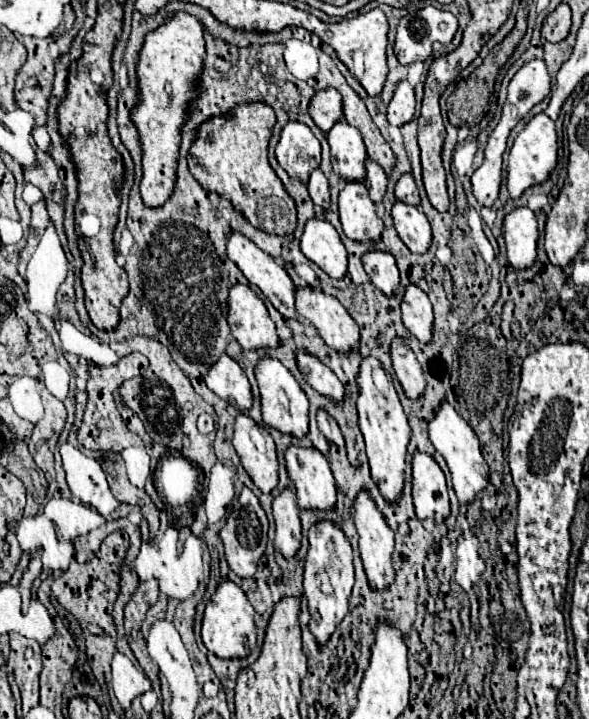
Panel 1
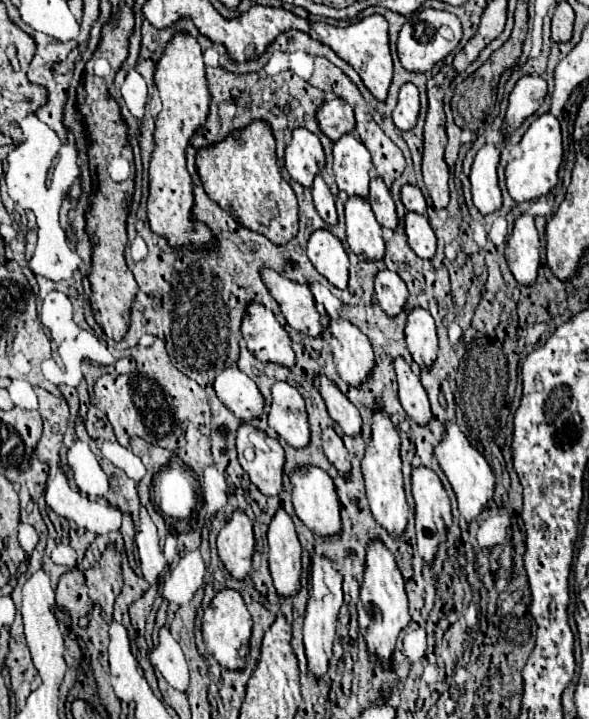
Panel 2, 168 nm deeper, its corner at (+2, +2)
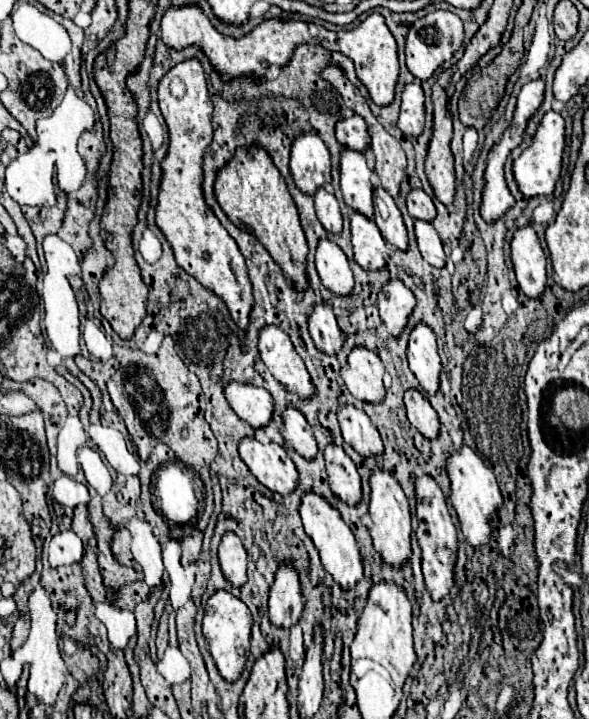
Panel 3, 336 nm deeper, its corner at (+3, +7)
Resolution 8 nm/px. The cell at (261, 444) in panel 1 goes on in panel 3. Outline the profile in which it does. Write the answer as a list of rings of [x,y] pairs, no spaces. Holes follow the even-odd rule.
[[[244,438],[238,450],[260,484],[278,494],[294,492],[298,484],[298,470],[280,444],[262,444],[256,438]]]

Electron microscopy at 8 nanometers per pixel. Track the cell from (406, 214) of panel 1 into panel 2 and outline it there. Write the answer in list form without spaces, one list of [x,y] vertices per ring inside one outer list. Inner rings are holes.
[[[407,211],[405,213],[405,235],[407,235],[409,247],[421,259],[431,259],[435,255],[435,233],[427,221],[427,215]]]

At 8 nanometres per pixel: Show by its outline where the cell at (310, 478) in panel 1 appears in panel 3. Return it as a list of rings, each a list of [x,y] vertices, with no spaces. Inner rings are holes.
[[[310,492],[310,494],[304,494],[304,498],[302,498],[300,516],[304,522],[306,534],[312,538],[312,542],[320,554],[320,562],[322,562],[324,570],[334,578],[334,582],[342,590],[350,590],[364,576],[364,564],[362,564],[358,542],[356,542],[352,530],[340,518],[340,512],[336,508],[332,508],[328,502],[324,502],[324,498]]]

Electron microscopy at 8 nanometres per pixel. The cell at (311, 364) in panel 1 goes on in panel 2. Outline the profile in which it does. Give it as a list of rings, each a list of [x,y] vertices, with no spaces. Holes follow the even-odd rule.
[[[317,373],[313,375],[313,385],[323,397],[331,419],[341,427],[341,431],[345,435],[357,435],[357,431],[361,431],[361,417],[357,407],[337,389],[329,377]]]

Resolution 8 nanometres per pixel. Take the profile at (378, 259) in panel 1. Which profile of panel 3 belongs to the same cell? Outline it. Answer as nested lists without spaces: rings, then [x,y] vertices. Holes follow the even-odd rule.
[[[388,282],[378,296],[378,310],[384,328],[392,338],[398,338],[416,306],[414,294],[402,282]]]

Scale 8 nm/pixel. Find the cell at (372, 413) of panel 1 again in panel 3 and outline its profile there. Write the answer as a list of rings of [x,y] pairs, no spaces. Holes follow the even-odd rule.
[[[376,470],[370,478],[370,488],[372,488],[372,498],[370,498],[370,518],[372,518],[372,544],[374,550],[380,554],[382,562],[386,566],[392,568],[402,568],[410,556],[412,556],[412,548],[410,548],[410,508],[408,508],[408,500],[400,488],[400,484],[392,478],[390,472],[384,470]]]

